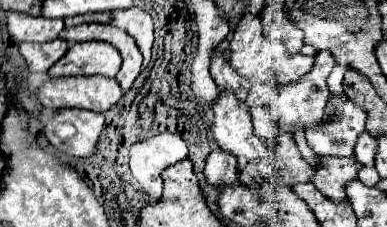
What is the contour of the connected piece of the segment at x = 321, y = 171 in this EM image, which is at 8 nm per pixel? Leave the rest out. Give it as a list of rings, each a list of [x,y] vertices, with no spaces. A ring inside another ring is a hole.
[[[317,156],[319,164],[315,166],[315,174],[311,176],[311,182],[331,200],[343,202],[345,196],[345,180],[357,178],[357,170],[361,164],[357,164],[355,156],[339,158],[339,156]]]

